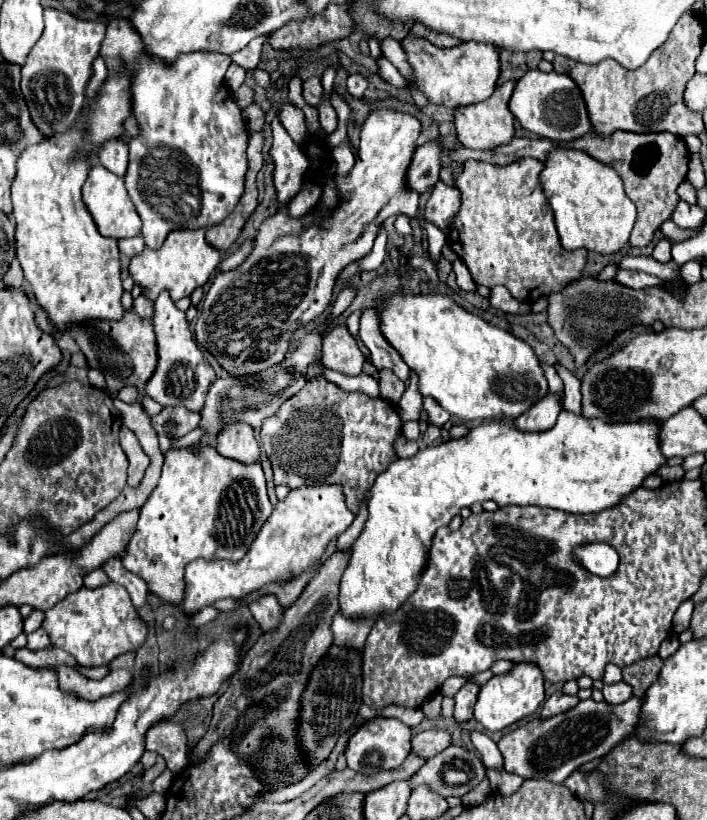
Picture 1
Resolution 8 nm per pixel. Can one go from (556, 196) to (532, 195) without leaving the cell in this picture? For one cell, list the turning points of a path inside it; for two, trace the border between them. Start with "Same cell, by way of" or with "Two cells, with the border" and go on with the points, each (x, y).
Two cells, with the border (544, 162), (543, 170), (541, 170), (538, 179), (542, 186), (543, 194), (553, 211), (561, 244), (567, 250), (586, 248), (589, 252)

